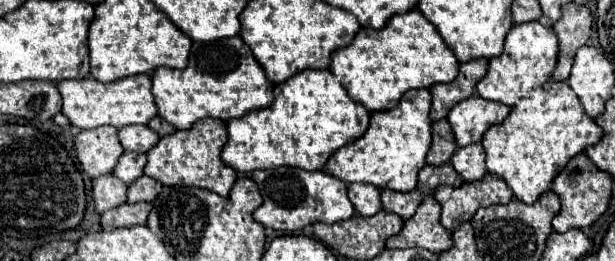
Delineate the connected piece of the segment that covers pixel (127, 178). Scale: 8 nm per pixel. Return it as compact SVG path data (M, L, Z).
M124 152L120 162L116 162L116 170L112 170L112 174L116 174L122 182L130 184L136 178L142 176L142 168L146 164L146 154L136 154L136 152Z

